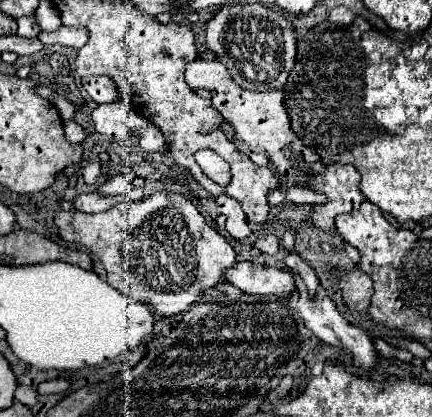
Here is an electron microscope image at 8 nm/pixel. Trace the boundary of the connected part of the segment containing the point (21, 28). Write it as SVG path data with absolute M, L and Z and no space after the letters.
M24 16L24 18L18 20L18 36L24 36L24 38L36 38L38 32L40 32L40 30L36 28L32 16Z

